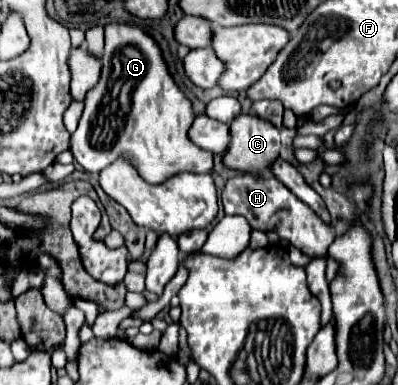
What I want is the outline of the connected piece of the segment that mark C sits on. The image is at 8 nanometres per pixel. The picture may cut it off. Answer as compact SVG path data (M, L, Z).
M239 114L231 122L231 146L223 162L237 172L259 174L269 170L279 148L279 130L271 122L255 114Z

